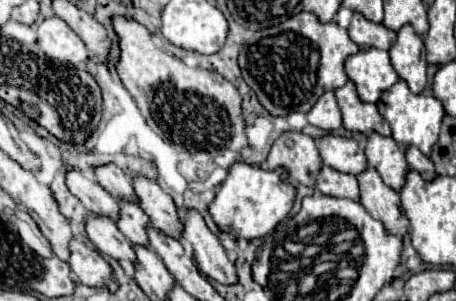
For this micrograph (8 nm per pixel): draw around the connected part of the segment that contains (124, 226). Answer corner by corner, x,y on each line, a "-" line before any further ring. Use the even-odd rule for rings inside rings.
121,200
121,218
117,220
117,228
135,244
135,246
149,246
149,238
147,238
147,214
131,202

